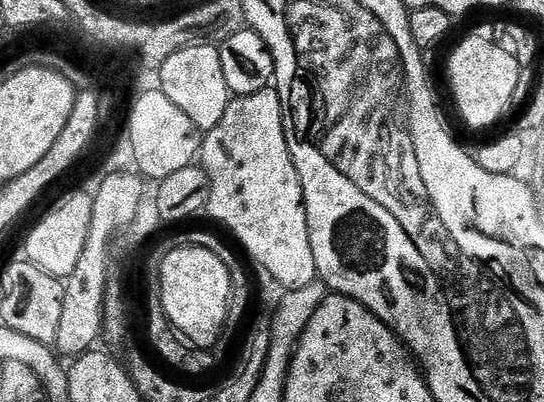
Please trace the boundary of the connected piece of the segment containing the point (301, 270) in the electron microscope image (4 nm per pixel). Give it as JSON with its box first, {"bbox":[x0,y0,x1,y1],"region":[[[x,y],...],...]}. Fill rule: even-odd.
{"bbox":[199,87,318,290],"region":[[[270,87],[246,97],[234,96],[227,111],[223,111],[223,119],[219,119],[219,127],[204,134],[199,165],[209,180],[207,214],[210,219],[226,225],[233,232],[232,240],[238,246],[241,244],[273,276],[272,280],[282,290],[307,287],[318,280],[315,255],[311,255],[311,235],[307,227],[303,187],[287,147],[281,100],[276,88]]]}

